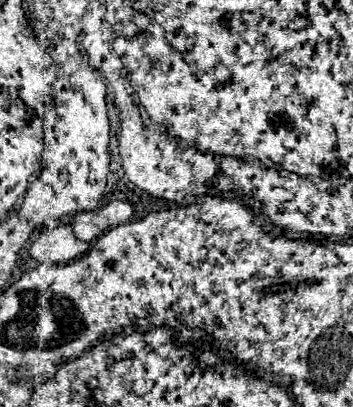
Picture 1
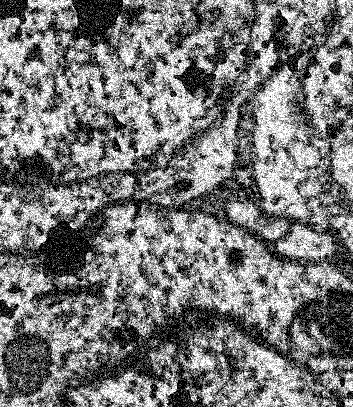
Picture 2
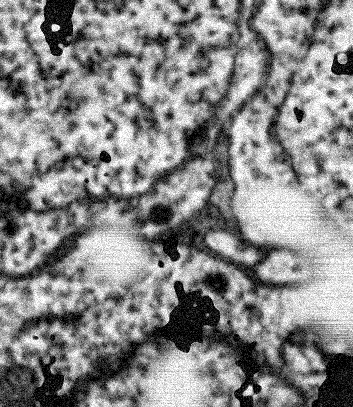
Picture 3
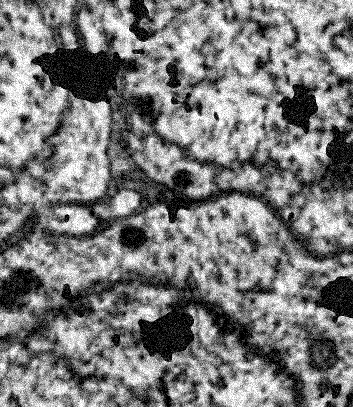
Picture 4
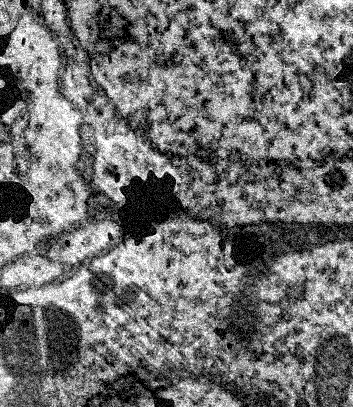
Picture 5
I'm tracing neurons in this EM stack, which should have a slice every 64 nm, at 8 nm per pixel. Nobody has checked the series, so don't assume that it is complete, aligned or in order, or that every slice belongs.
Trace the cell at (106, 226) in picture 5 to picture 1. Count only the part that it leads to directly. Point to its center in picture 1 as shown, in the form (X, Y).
(86, 226)

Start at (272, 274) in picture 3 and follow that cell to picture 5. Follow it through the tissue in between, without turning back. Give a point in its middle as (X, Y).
(37, 270)

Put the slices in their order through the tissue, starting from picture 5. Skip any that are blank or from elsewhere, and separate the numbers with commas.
5, 1, 2, 3, 4

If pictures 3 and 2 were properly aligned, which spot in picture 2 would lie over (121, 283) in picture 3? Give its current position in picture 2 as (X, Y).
(139, 249)

